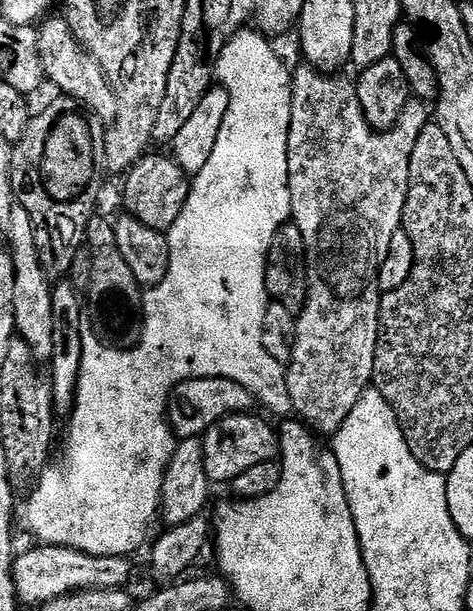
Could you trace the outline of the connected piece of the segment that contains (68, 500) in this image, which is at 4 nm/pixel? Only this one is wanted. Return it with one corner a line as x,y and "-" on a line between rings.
258,42
254,50
245,54
238,50
234,54
234,62
219,61
216,66
216,78
220,81
221,89
228,92
230,107
224,116
224,124
220,128
220,136
216,140
216,148
210,157
210,164
198,173
193,179
190,188
190,198
184,204
176,224
168,232
170,239
170,268
166,278
160,285
145,291
142,299
142,341
136,346
119,348
111,346
102,341
97,334
86,332
82,335
84,344
84,356
80,360
80,380
76,388
76,400
74,410
71,412
66,426
66,447
62,450
62,459
59,462
51,461
46,469
38,475
33,483
34,491
26,498
26,503
19,505
16,510
16,522
30,534
38,537
39,543
47,546
69,546
72,550
79,550
82,554
93,554
104,558
116,558
119,556
133,555
133,550
138,550
142,545
147,545
151,537
150,529
160,518
162,509
162,485
166,479
166,469
174,455
176,435
170,429
168,417
168,403
170,395
174,393
178,385
193,378
227,378
252,384
254,397
259,403
262,402
266,408
275,407
277,410
285,409
290,401
288,396
288,384
286,383
286,372
283,363
274,362
268,352
264,352
262,343
262,329
264,328
264,316
268,305
266,293
266,257
270,254
270,245
281,226
291,221
290,212
290,177
288,176
288,132
290,131
290,117
292,116
292,92
294,83
292,81
291,67
286,67
278,59
278,54
266,42

